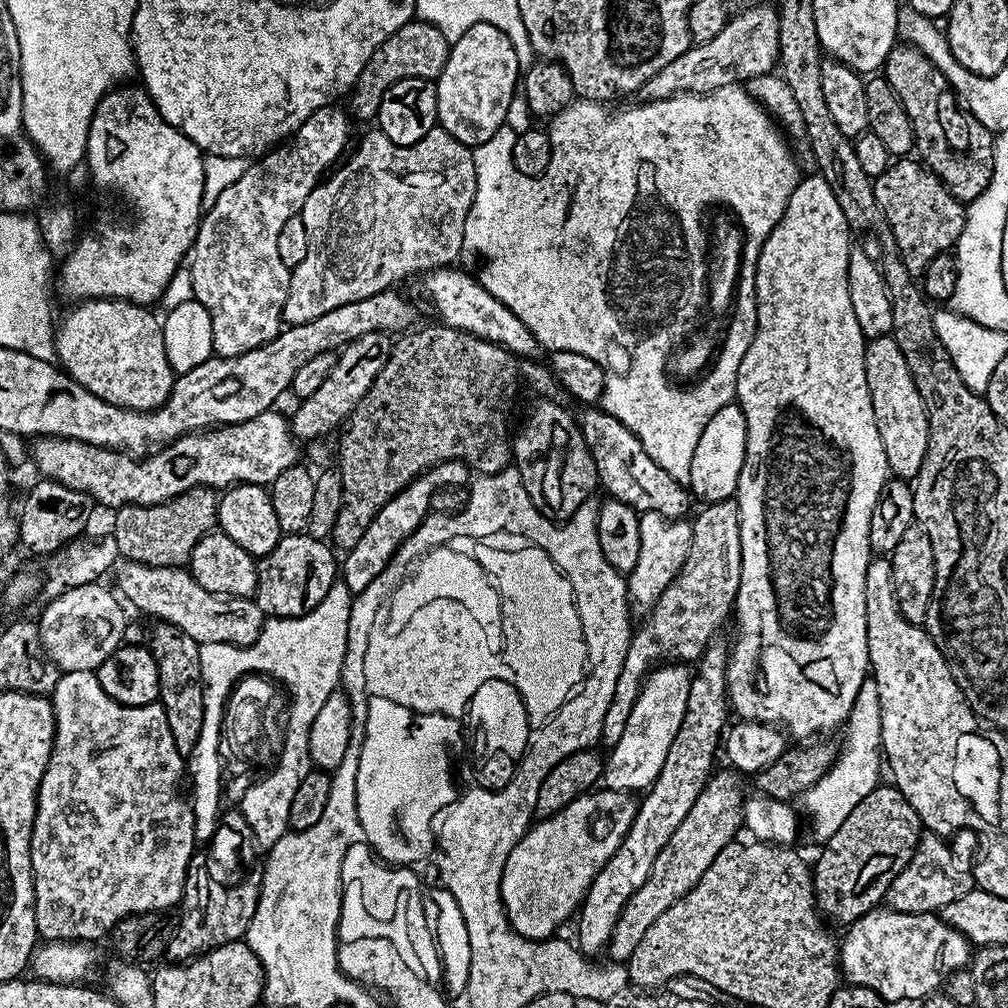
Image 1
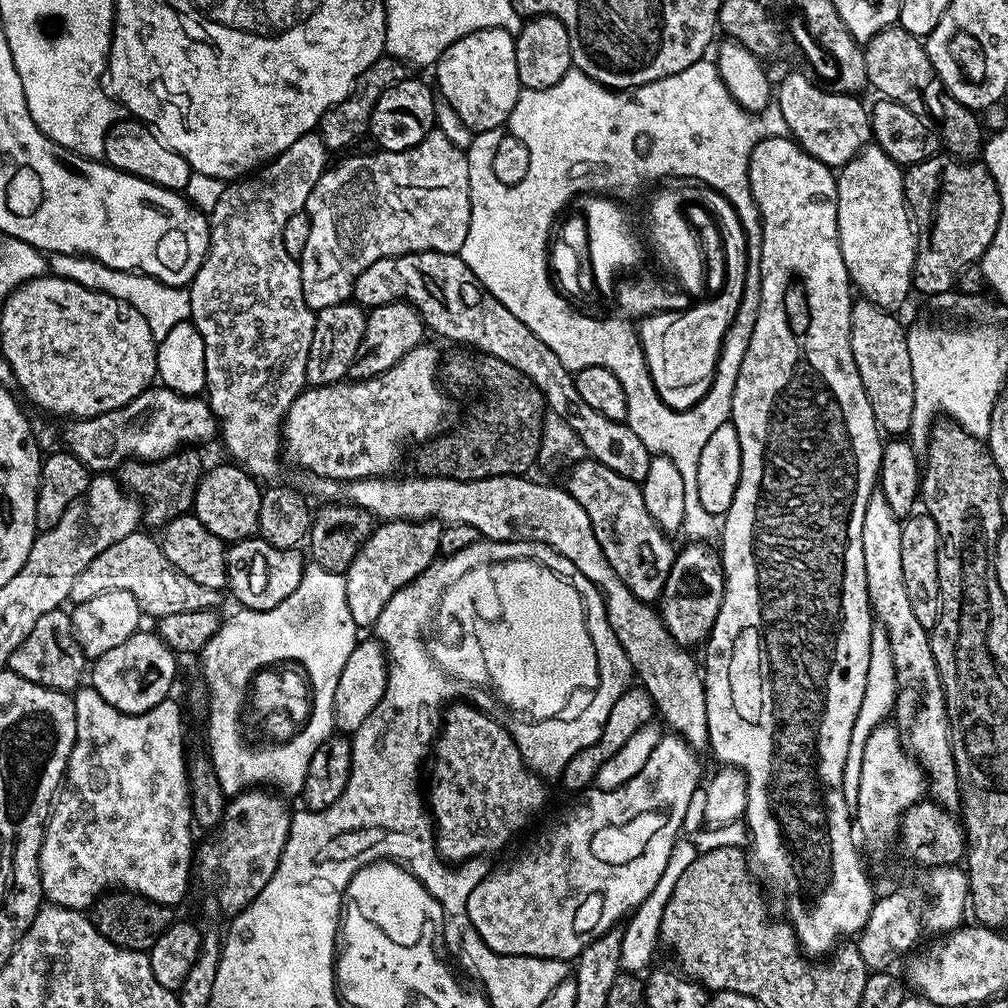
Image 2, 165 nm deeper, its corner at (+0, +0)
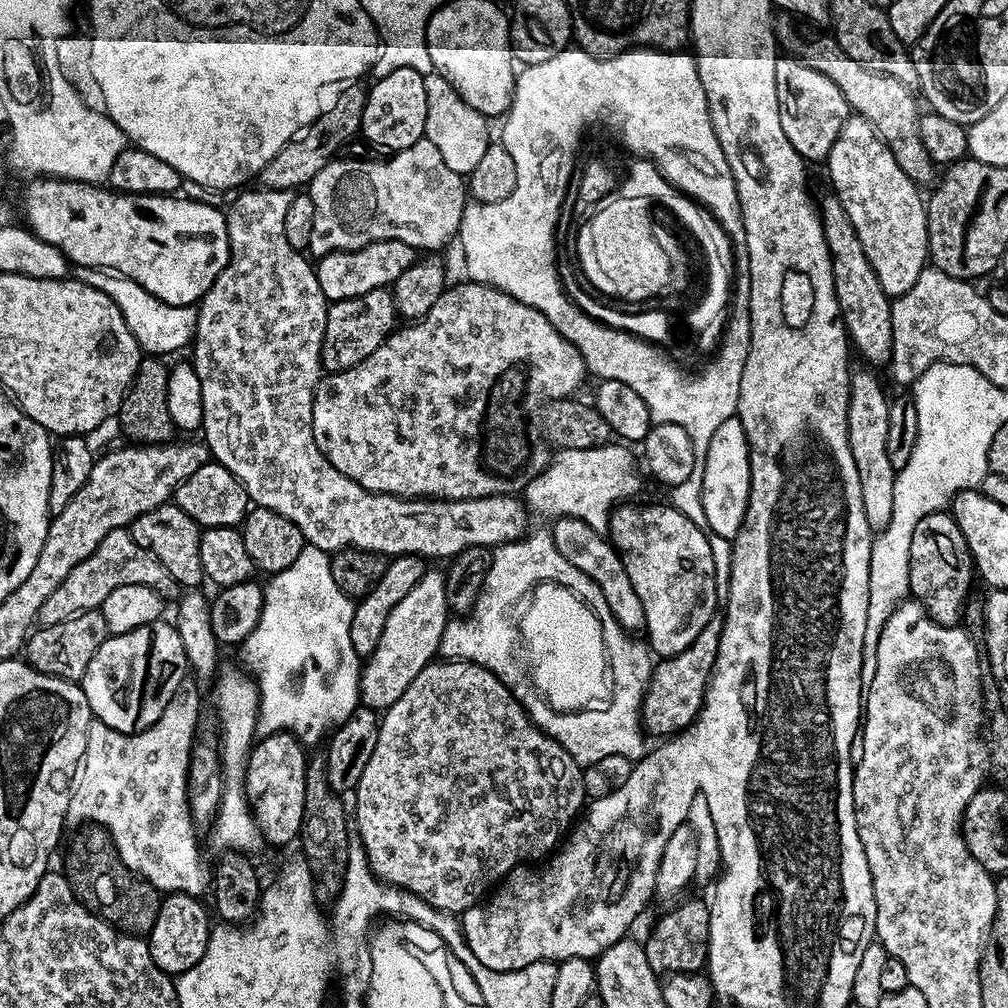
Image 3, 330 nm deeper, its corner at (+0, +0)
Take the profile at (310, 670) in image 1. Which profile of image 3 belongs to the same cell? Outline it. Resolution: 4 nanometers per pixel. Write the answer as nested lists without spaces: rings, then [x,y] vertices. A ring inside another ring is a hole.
[[[305,543],[302,554],[294,561],[294,566],[275,573],[269,584],[263,585],[264,605],[262,606],[262,618],[258,618],[258,626],[244,639],[242,651],[244,651],[243,667],[254,677],[257,688],[260,689],[260,718],[258,732],[260,736],[269,736],[275,732],[291,732],[300,739],[301,744],[311,746],[325,739],[330,730],[335,729],[337,724],[342,723],[360,704],[360,670],[362,667],[361,657],[357,656],[354,646],[350,642],[350,622],[352,621],[353,601],[340,589],[338,582],[334,582],[334,574],[330,574],[329,553],[316,548],[313,544]]]

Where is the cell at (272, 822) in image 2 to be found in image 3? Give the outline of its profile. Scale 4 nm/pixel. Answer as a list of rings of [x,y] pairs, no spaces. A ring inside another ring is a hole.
[[[275,732],[269,736],[260,736],[252,745],[245,768],[244,797],[248,800],[249,810],[256,820],[257,828],[263,836],[263,843],[288,844],[297,839],[302,826],[302,814],[306,810],[306,766],[308,756],[305,745],[291,732]]]

